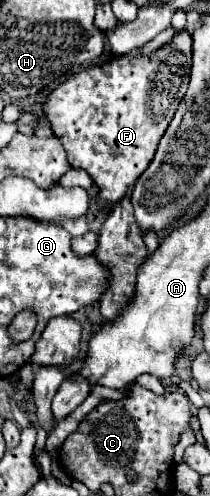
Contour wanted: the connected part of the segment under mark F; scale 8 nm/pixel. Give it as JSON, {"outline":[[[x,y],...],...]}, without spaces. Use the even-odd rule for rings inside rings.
{"outline":[[[180,32],[176,34],[176,38],[172,38],[172,42],[168,42],[168,46],[156,50],[156,54],[142,54],[138,50],[132,50],[128,54],[122,54],[120,58],[104,62],[102,66],[92,66],[74,74],[48,94],[46,102],[42,104],[44,116],[48,118],[52,132],[62,140],[70,166],[86,170],[94,184],[100,188],[98,208],[102,212],[110,212],[114,202],[130,194],[140,174],[144,174],[144,170],[152,162],[156,146],[164,130],[168,128],[182,94],[188,88],[190,66],[192,38],[188,32]]]}

